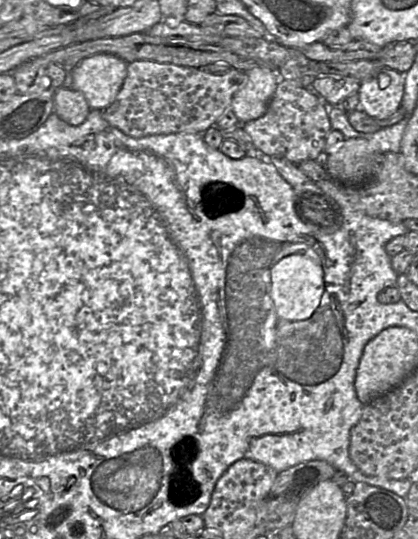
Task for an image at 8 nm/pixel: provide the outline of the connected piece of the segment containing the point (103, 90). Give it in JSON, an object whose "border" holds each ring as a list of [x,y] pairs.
{"border":[[[94,54],[71,71],[72,88],[81,92],[90,109],[104,111],[114,102],[127,75],[128,63],[111,54]]]}

